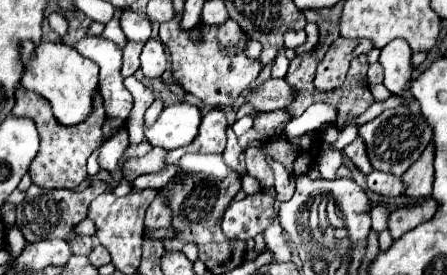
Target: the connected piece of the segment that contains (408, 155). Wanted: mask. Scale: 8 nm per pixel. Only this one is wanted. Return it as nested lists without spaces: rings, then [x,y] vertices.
[[[385,110],[375,120],[359,126],[359,138],[365,142],[369,162],[375,170],[403,176],[431,142],[431,128],[423,116],[415,116],[409,110]]]

